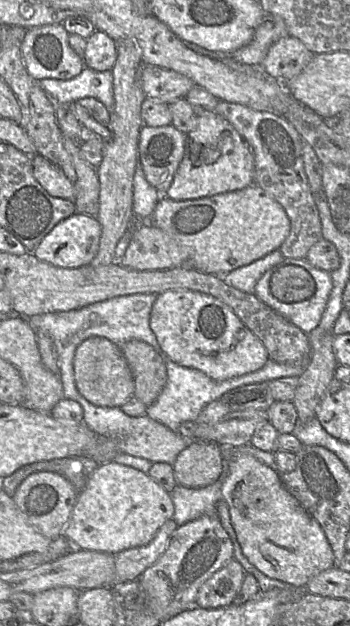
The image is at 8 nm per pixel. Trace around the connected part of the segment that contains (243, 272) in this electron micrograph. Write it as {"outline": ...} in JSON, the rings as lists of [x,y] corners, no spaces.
{"outline":[[[280,247],[264,257],[223,276],[224,282],[240,291],[254,294],[255,286],[262,275],[284,259]]]}

